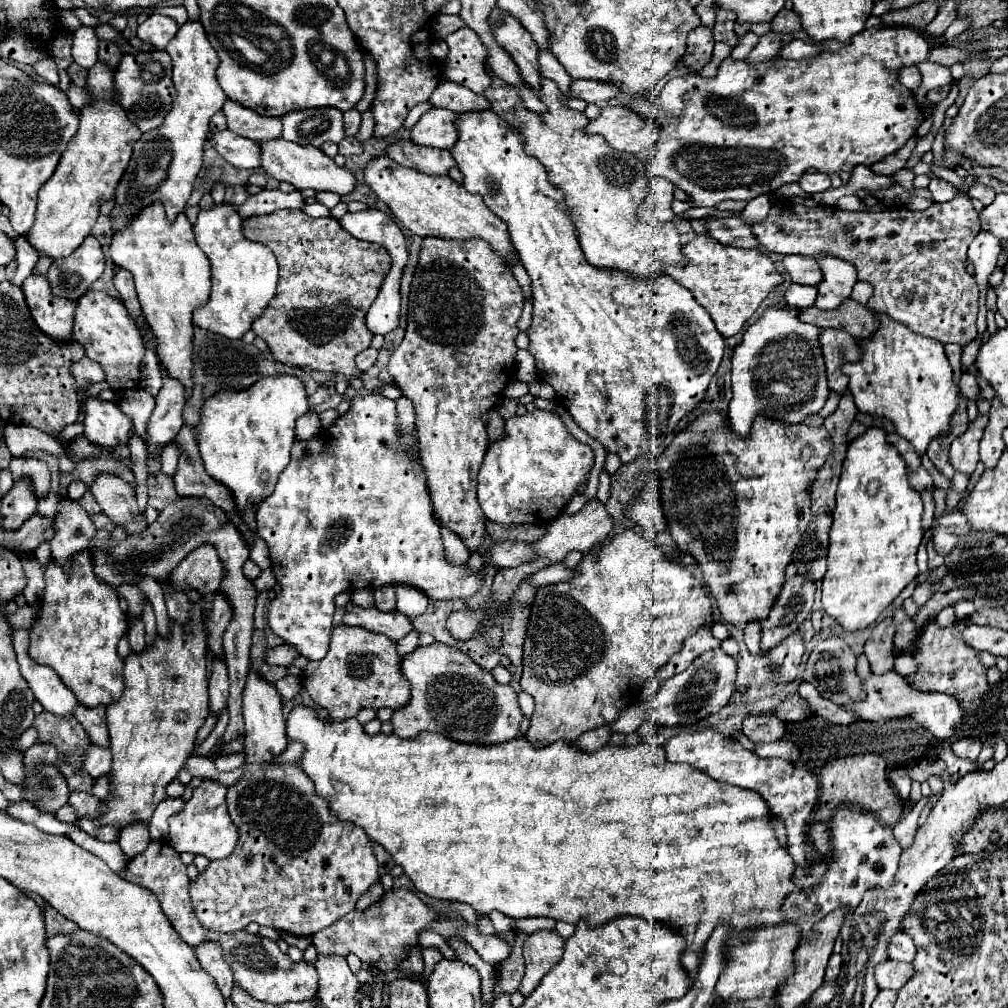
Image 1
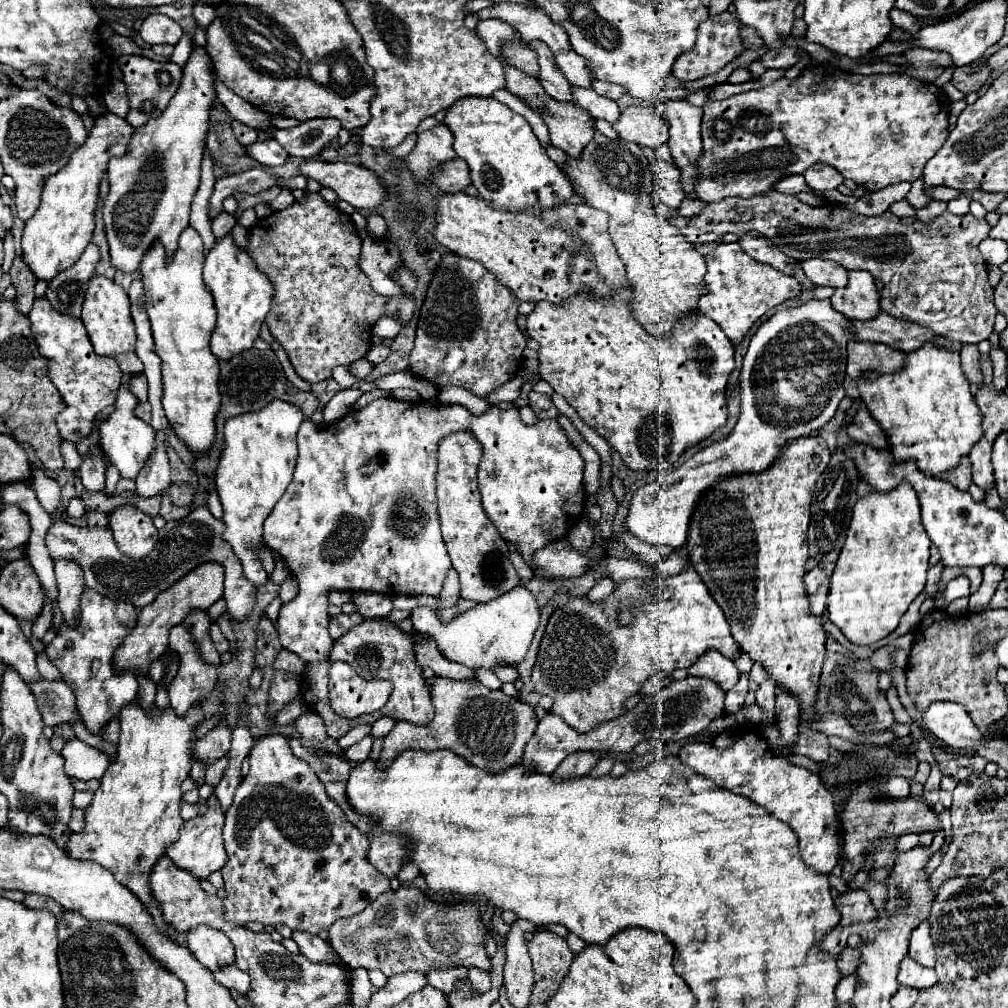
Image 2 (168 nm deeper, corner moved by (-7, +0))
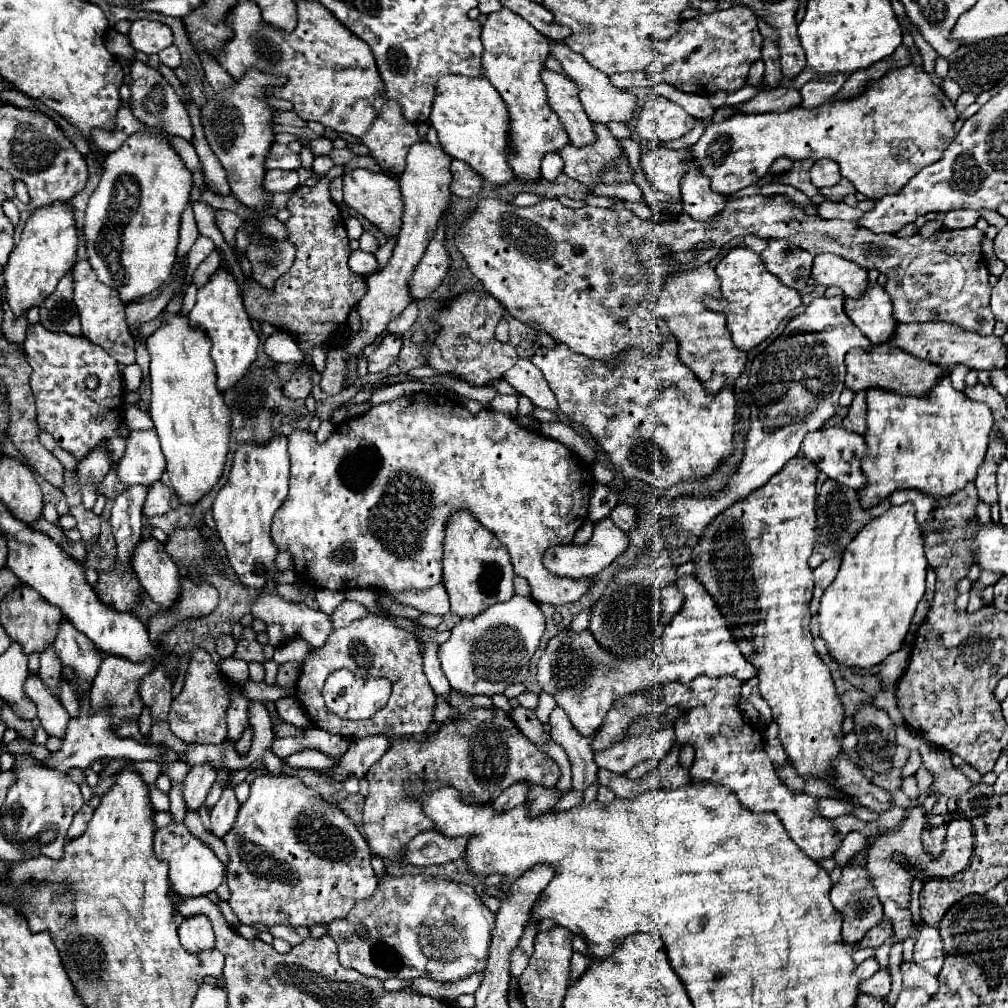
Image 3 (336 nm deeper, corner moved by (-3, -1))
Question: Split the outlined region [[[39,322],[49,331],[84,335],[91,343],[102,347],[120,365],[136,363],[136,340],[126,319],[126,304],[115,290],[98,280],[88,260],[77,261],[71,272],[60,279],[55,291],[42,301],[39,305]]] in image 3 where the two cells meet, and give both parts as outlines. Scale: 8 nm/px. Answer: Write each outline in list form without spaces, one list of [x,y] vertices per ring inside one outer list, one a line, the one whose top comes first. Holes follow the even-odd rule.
[[[88,260],[77,261],[71,268],[71,273],[73,273],[74,304],[81,321],[81,335],[91,343],[102,347],[120,365],[128,366],[136,363],[136,340],[126,319],[126,304],[119,298],[119,294],[98,280]]]
[[[73,273],[62,277],[55,291],[39,305],[39,322],[49,331],[81,335],[81,321],[74,304]]]

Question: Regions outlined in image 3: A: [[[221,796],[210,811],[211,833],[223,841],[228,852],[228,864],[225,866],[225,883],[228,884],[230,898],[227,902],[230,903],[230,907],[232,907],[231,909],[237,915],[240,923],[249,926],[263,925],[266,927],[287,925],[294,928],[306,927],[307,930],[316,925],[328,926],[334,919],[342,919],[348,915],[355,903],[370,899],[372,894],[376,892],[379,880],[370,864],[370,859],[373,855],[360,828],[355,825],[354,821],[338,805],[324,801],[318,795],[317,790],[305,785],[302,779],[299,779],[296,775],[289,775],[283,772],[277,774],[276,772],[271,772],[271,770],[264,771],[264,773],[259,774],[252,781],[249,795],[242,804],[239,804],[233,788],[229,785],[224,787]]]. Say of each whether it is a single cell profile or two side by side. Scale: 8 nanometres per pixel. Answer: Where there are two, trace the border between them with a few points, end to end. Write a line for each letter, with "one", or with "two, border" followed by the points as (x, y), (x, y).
A: two, border (239, 804), (233, 825), (221, 839)

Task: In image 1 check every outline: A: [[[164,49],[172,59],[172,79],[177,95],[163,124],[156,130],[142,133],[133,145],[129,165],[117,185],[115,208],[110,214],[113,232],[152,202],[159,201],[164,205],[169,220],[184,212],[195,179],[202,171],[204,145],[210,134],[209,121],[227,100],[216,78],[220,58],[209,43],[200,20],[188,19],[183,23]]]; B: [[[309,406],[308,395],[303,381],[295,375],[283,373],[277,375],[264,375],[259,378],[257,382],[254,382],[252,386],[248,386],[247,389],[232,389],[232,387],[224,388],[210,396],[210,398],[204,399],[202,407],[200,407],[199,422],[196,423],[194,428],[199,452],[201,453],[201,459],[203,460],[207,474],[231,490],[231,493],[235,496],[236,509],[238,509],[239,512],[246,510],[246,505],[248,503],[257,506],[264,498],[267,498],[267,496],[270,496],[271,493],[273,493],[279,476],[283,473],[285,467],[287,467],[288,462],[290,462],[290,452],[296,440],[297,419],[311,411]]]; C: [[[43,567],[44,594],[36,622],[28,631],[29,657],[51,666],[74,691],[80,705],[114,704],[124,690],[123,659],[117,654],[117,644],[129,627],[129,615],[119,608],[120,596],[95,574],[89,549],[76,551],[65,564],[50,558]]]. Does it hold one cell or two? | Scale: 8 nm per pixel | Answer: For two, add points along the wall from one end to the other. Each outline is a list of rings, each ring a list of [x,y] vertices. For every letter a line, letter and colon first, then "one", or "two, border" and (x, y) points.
A: one
B: one
C: one

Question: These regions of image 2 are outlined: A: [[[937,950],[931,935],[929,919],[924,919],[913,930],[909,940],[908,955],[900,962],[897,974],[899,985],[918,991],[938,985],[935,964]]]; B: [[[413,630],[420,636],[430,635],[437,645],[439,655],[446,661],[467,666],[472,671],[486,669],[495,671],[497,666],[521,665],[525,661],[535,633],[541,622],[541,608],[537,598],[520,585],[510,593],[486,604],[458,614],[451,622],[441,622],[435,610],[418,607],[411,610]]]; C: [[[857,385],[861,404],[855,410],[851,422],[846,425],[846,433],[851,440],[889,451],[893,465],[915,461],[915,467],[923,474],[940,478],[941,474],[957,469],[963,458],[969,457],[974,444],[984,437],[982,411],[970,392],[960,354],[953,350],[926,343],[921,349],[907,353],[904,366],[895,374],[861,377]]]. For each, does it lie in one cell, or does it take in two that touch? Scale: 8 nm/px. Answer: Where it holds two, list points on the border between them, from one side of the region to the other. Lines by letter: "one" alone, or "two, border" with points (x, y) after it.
A: two, border (907, 955), (925, 967), (932, 968)
B: one
C: two, border (861, 403), (867, 408), (871, 417), (882, 430), (887, 449)

